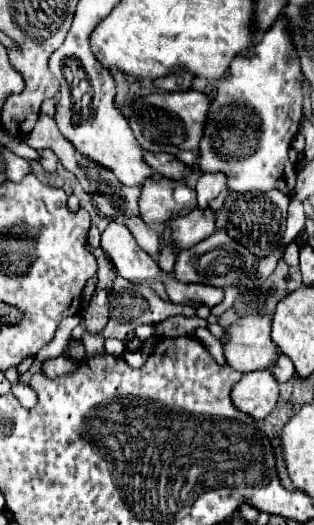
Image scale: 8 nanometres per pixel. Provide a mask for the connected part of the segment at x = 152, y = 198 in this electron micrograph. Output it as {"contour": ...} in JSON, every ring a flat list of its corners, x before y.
{"contour":[[148,178,142,184,138,198,140,218,148,222,168,222,185,208,197,207,197,195,194,189,183,181,166,180,166,178]]}

